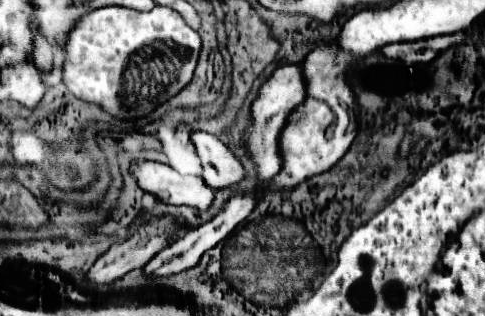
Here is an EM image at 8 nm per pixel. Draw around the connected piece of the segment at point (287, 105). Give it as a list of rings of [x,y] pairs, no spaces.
[[[301,63],[297,65],[283,65],[275,69],[269,81],[263,83],[259,97],[253,101],[253,125],[247,131],[249,139],[249,153],[253,161],[257,163],[259,177],[261,179],[271,179],[283,169],[283,155],[281,155],[281,131],[289,123],[289,115],[299,109],[307,99],[307,81],[303,75]]]

